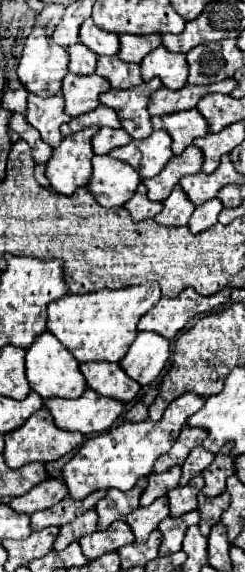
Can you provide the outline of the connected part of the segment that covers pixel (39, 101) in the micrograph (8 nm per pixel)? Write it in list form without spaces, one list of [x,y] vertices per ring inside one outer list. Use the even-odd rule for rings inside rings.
[[[28,94],[28,108],[26,108],[26,120],[42,134],[42,140],[56,148],[62,142],[60,126],[70,120],[70,116],[64,112],[64,98],[62,96],[50,96],[40,98],[36,94]]]

